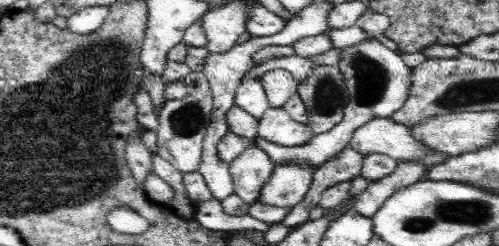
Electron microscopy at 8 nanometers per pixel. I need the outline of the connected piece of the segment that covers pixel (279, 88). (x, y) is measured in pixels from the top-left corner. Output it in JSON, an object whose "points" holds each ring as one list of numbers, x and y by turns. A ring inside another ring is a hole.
{"points":[[272,69,261,77,270,108,282,108,297,92,297,83,293,75,285,69]]}

